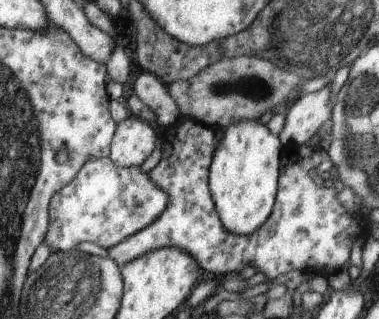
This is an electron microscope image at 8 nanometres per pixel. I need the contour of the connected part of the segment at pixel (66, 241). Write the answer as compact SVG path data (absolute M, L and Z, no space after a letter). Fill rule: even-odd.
M110 157L88 161L70 184L51 197L51 224L44 243L51 253L76 250L80 243L96 243L109 250L158 220L169 199L148 173L138 168L117 166Z

